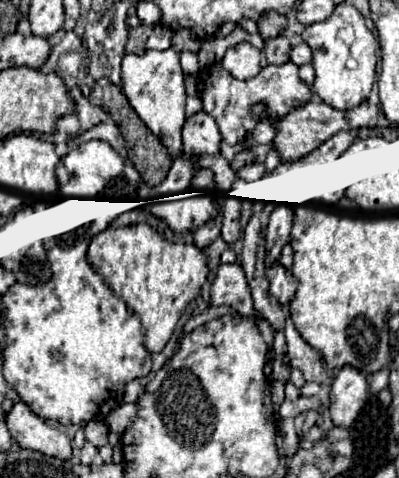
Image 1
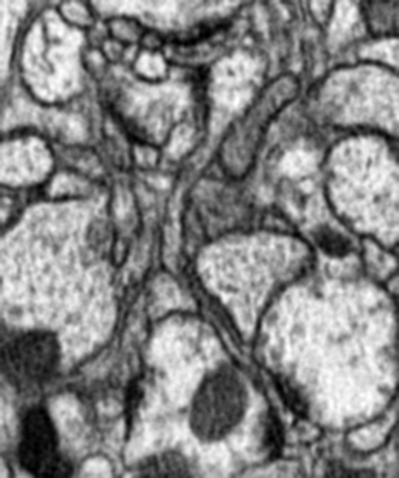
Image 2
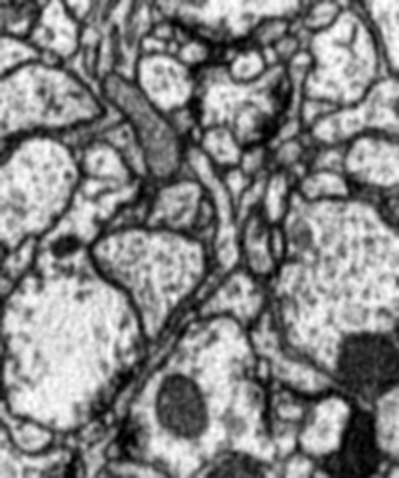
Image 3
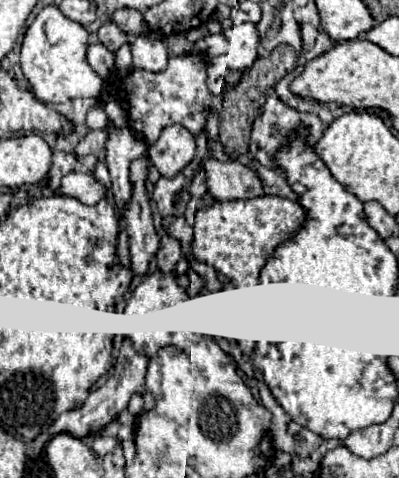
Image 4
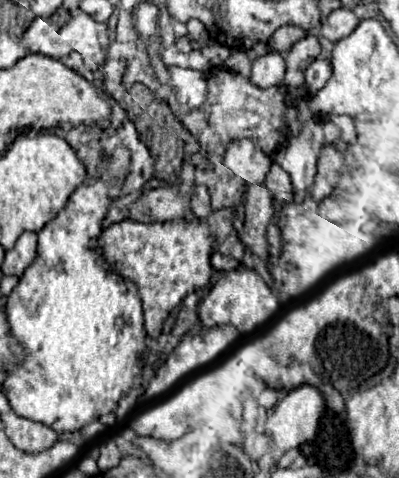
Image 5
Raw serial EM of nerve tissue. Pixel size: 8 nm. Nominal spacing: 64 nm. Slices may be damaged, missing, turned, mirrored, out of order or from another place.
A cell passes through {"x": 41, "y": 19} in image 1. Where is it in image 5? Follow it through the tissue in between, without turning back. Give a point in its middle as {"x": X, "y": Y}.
{"x": 82, "y": 43}

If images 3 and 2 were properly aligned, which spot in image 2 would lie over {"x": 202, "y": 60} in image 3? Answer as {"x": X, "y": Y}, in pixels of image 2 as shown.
{"x": 196, "y": 60}

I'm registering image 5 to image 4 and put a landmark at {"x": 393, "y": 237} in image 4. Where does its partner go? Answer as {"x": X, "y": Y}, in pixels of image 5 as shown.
{"x": 8, "y": 274}

